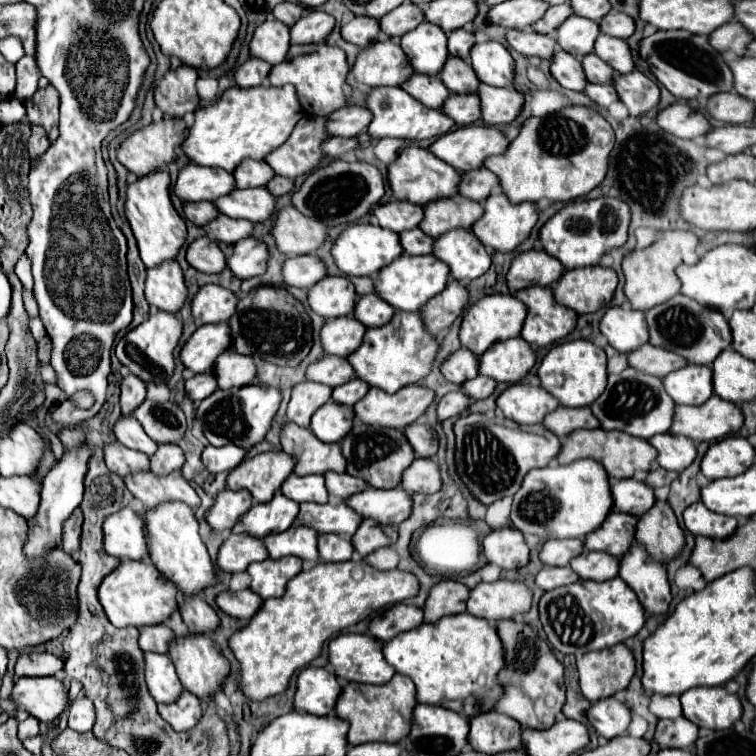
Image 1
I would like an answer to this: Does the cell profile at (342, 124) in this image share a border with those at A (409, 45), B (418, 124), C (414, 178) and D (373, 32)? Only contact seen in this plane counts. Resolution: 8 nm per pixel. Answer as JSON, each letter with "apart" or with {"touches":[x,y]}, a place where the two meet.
{"A":"apart","B":{"touches":[370,117]},"C":"apart","D":"apart"}

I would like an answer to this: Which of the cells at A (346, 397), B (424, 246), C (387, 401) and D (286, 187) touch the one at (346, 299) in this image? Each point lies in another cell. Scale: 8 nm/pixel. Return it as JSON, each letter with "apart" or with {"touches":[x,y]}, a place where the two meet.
{"A":"apart","B":"apart","C":"apart","D":"apart"}

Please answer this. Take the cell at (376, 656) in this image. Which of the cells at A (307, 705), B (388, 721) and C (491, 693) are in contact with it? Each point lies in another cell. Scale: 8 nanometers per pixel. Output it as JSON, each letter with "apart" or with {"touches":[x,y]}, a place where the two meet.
{"A":{"touches":[334,673]},"B":{"touches":[369,683]},"C":{"touches":[385,659]}}

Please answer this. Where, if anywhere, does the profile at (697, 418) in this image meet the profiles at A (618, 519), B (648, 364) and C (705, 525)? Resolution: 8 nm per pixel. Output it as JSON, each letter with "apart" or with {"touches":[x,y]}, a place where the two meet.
{"A":"apart","B":"apart","C":"apart"}

